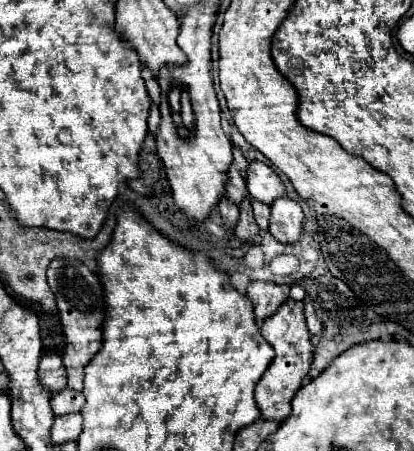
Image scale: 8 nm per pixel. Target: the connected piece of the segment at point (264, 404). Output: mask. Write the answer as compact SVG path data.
M288 297L284 307L280 307L272 317L268 317L262 323L262 335L274 347L276 357L262 375L262 379L258 381L254 399L264 419L274 419L280 423L290 415L292 409L290 401L296 395L296 391L302 387L302 379L308 375L310 361L314 355L314 347L310 343L310 331L304 319L304 301L294 301Z

